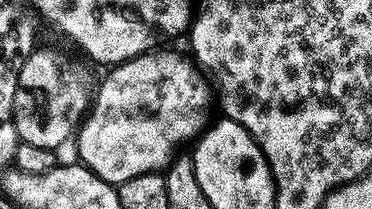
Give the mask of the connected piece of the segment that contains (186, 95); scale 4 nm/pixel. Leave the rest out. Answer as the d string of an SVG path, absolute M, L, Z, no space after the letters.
M156 52L142 53L134 59L123 61L121 65L111 66L105 72L108 74L95 90L90 112L83 118L74 137L79 160L106 179L106 183L117 187L143 173L163 170L173 160L172 152L176 144L179 141L191 142L206 125L200 109L207 107L208 97L210 101L209 78L187 56L184 58L180 53Z

